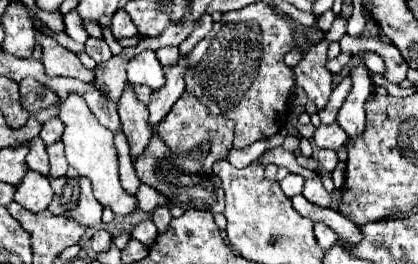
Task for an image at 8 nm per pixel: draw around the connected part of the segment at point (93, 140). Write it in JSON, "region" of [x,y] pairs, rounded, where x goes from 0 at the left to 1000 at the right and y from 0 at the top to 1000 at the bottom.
{"region":[[[165,356],[156,379],[146,379],[141,402],[141,447],[156,470],[156,500],[146,515],[146,538],[156,545],[156,591],[160,614],[194,659],[208,667],[222,697],[227,750],[261,780],[280,818],[309,818],[328,788],[323,742],[309,742],[285,689],[285,621],[280,621],[280,568],[270,538],[270,500],[237,470],[237,455],[222,439],[213,402],[189,356]]]}

